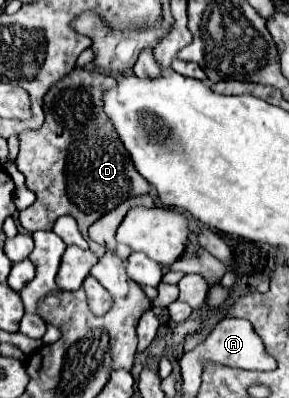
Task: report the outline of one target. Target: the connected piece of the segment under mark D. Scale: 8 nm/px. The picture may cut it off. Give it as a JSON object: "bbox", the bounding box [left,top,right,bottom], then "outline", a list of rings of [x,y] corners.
{"bbox":[16,70,152,259],"outline":[[[74,70],[68,76],[64,76],[44,98],[44,112],[46,122],[34,130],[20,134],[20,154],[16,158],[16,164],[20,172],[26,176],[28,188],[36,194],[36,202],[20,212],[20,224],[32,234],[36,230],[52,230],[54,222],[62,214],[70,214],[76,218],[78,228],[82,236],[89,244],[89,249],[100,259],[106,252],[106,248],[93,240],[88,235],[90,224],[94,224],[100,216],[116,208],[120,202],[140,196],[140,194],[152,194],[152,188],[144,176],[136,170],[132,164],[130,154],[126,152],[124,144],[120,142],[110,118],[104,114],[104,92],[108,88],[116,86],[116,78],[100,74],[96,70]]]}

